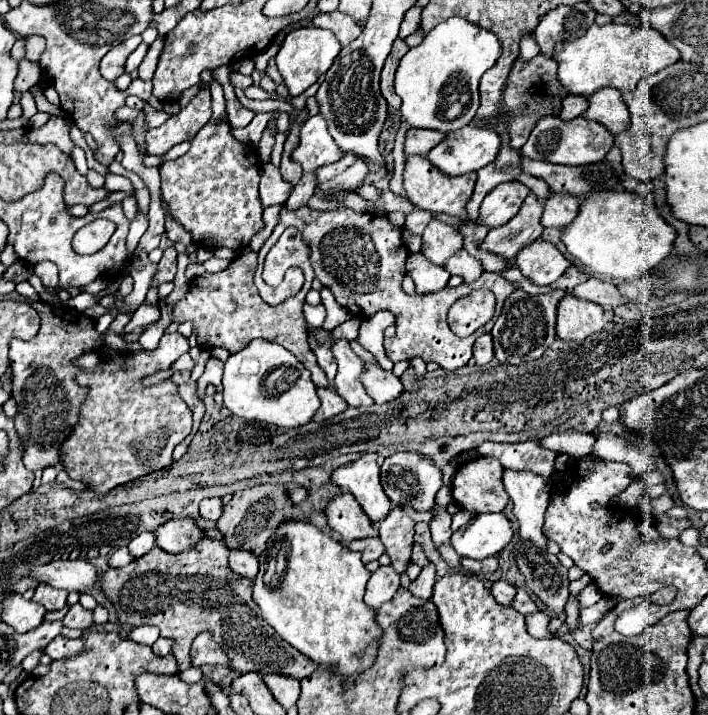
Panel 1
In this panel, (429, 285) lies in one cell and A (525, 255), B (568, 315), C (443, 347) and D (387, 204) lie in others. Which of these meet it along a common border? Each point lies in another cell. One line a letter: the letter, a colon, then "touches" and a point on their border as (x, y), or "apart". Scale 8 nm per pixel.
A: apart
B: apart
C: touches (431, 291)
D: apart

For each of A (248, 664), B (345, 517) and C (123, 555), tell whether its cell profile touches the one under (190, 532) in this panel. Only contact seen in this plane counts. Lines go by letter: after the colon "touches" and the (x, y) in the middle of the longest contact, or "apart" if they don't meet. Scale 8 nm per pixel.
A: touches (182, 552)
B: apart
C: apart

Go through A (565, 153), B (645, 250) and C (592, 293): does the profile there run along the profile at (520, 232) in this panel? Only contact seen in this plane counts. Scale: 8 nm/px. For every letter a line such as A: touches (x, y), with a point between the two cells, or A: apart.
A: apart
B: touches (541, 215)
C: apart

